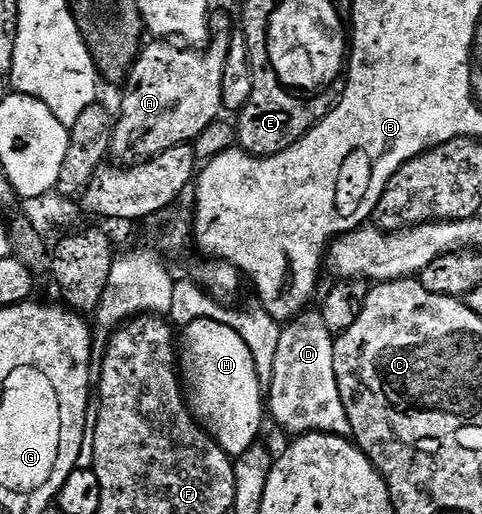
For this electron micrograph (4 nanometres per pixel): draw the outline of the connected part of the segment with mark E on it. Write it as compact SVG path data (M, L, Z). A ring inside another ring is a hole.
M267 45L260 50L248 50L248 57L252 69L253 90L250 92L249 99L246 100L245 106L238 112L237 118L240 119L235 119L234 122L238 146L239 149L253 156L277 154L293 146L300 138L305 138L308 131L311 130L314 125L312 110L300 99L303 97L297 96L289 87L281 84L279 76L273 72L271 66L268 64Z

